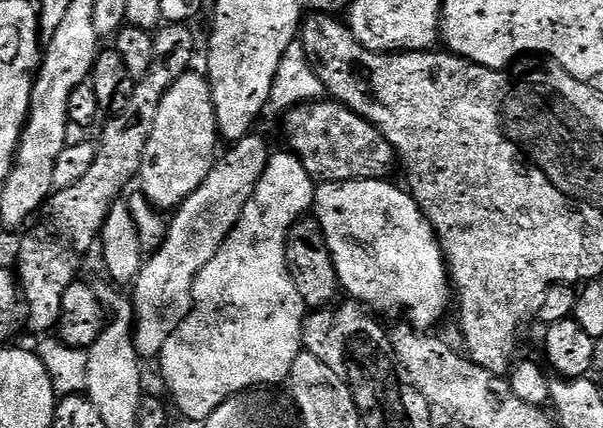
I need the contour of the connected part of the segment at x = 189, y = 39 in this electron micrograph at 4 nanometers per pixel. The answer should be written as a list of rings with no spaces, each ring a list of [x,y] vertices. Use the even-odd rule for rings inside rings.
[[[166,23],[153,32],[154,52],[152,65],[148,65],[148,73],[144,73],[135,82],[132,93],[120,109],[118,115],[107,118],[106,128],[102,131],[102,140],[97,140],[96,153],[88,169],[74,184],[57,188],[49,196],[48,208],[54,218],[55,235],[71,239],[74,243],[86,247],[99,238],[103,224],[111,207],[119,200],[118,194],[125,183],[135,182],[142,170],[144,145],[148,141],[148,133],[152,133],[152,123],[156,121],[156,109],[160,109],[160,101],[168,89],[181,75],[191,70],[194,59],[194,35],[186,23]]]

